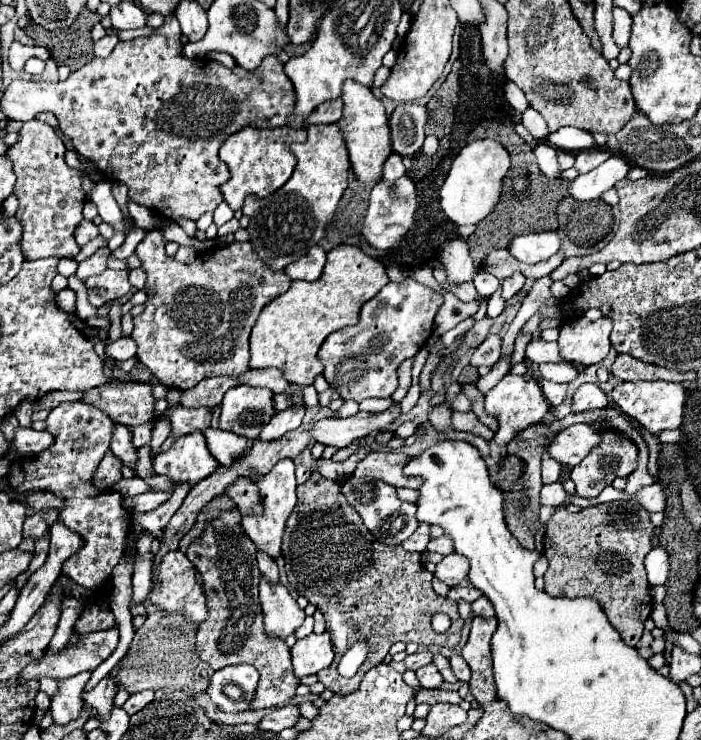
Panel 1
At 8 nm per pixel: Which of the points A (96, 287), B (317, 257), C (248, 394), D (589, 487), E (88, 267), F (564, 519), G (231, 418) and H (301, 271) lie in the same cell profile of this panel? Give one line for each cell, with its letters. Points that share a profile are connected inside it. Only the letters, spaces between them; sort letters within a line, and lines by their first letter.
A
B H
C G
D
E
F

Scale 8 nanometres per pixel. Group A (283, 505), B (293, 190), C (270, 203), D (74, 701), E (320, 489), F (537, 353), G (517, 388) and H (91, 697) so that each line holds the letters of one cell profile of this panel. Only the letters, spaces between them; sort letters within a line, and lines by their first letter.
A
B C
D
E
F
G
H

